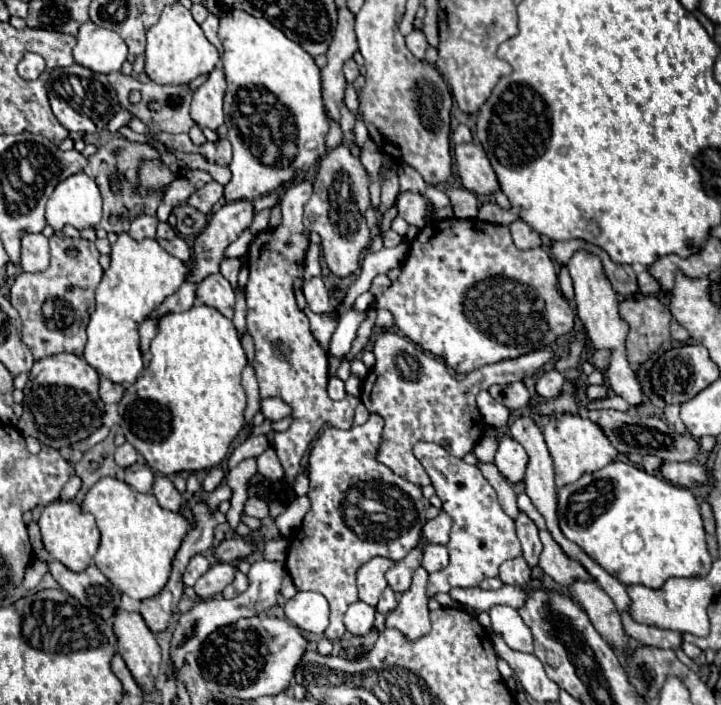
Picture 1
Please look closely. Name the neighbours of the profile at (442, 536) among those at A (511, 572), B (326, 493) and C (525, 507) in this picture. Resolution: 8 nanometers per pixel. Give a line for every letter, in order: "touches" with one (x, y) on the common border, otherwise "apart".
A: apart
B: touches (422, 528)
C: apart

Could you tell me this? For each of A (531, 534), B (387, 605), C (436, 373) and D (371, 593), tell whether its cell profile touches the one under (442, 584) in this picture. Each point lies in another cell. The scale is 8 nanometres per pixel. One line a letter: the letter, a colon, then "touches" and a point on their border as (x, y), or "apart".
A: touches (517, 537)
B: apart
C: touches (436, 444)
D: apart

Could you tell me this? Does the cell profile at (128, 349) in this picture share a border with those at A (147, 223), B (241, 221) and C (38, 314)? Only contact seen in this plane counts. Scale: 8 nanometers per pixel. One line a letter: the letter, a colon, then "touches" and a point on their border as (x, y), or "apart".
A: touches (139, 240)
B: touches (188, 274)
C: touches (91, 312)

